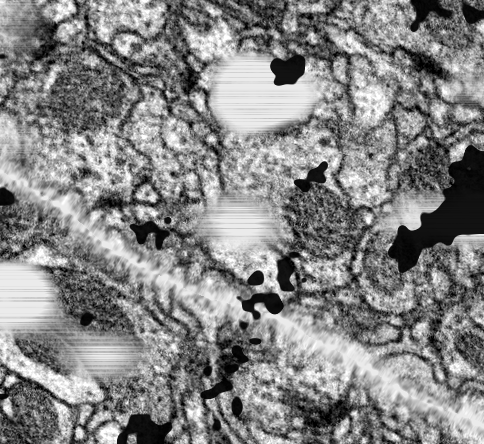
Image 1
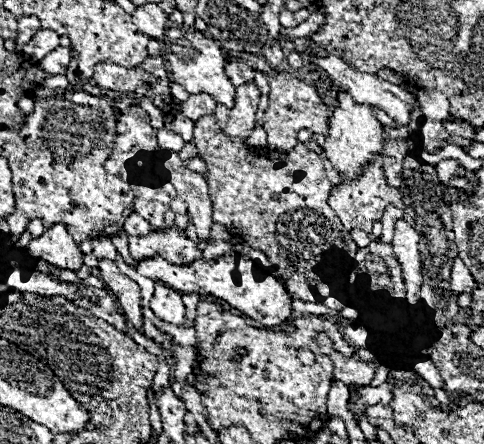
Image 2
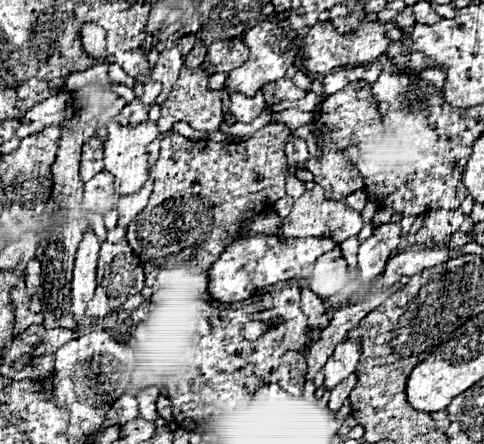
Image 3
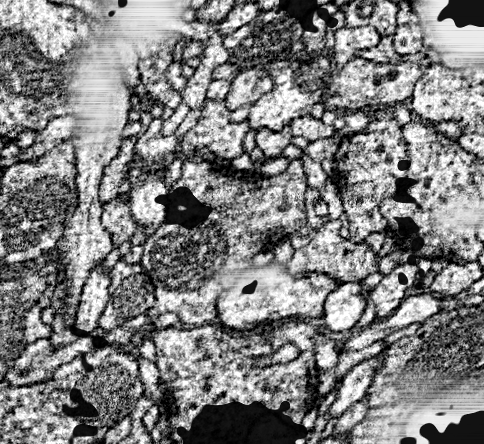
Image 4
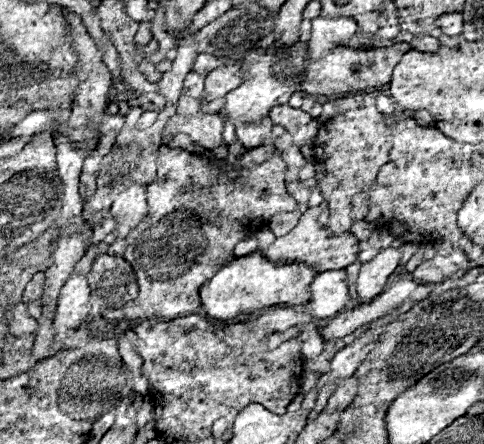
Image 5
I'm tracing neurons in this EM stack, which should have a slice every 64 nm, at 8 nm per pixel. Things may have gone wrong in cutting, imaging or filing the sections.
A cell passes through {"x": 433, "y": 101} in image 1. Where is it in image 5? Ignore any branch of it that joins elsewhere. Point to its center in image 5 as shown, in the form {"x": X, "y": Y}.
{"x": 17, "y": 199}

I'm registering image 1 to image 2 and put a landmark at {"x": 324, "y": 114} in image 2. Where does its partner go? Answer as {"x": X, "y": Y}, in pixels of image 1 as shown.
{"x": 338, "y": 92}

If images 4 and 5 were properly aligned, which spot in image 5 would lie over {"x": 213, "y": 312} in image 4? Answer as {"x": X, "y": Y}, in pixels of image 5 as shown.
{"x": 195, "y": 302}

